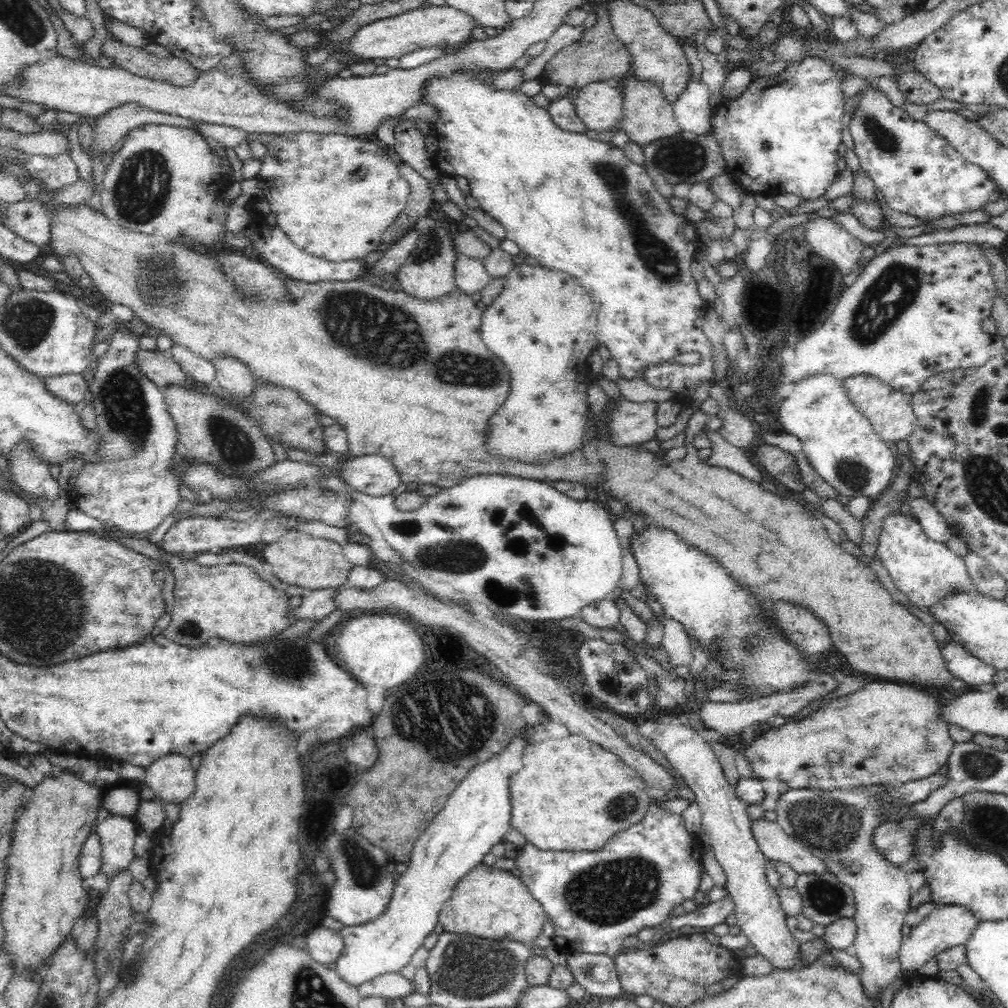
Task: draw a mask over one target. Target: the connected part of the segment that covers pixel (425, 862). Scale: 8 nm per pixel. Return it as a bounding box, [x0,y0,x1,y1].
[334,724,527,988]

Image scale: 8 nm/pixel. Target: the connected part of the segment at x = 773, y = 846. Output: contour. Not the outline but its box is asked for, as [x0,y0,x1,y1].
[750,817,825,875]

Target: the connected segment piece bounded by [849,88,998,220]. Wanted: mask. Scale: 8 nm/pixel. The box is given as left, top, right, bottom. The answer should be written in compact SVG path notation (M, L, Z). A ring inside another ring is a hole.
M868 88L850 121L849 132L855 144L861 167L870 175L885 203L895 210L923 220L946 218L982 209L998 188L988 173L972 164L924 121L912 119L904 109L894 107L878 88Z

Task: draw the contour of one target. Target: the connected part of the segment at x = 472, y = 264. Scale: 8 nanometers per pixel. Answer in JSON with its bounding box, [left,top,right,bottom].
[452,242,492,297]

